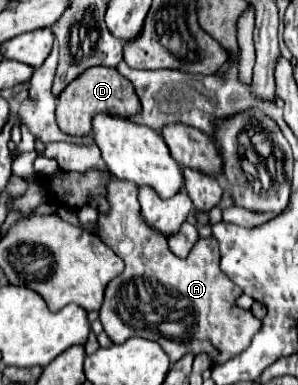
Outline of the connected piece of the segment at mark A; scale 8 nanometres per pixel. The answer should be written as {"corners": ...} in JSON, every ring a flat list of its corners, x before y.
{"corners":[[114,174,108,176,108,182,106,200,110,204,110,210,106,214,98,214,98,228,94,230,94,236,98,236,124,260,124,272,108,282,104,304,100,308,100,322,110,340,114,344,122,344,134,336,154,340,164,348,170,364,178,362,184,354,196,356,200,352,206,352,214,364,222,364,246,350,262,322,250,310,236,308,234,302,242,290,220,270,220,252,216,238,200,238,188,258,174,256,169,250,167,239,142,224,142,218,138,216,138,186,120,180]]}

